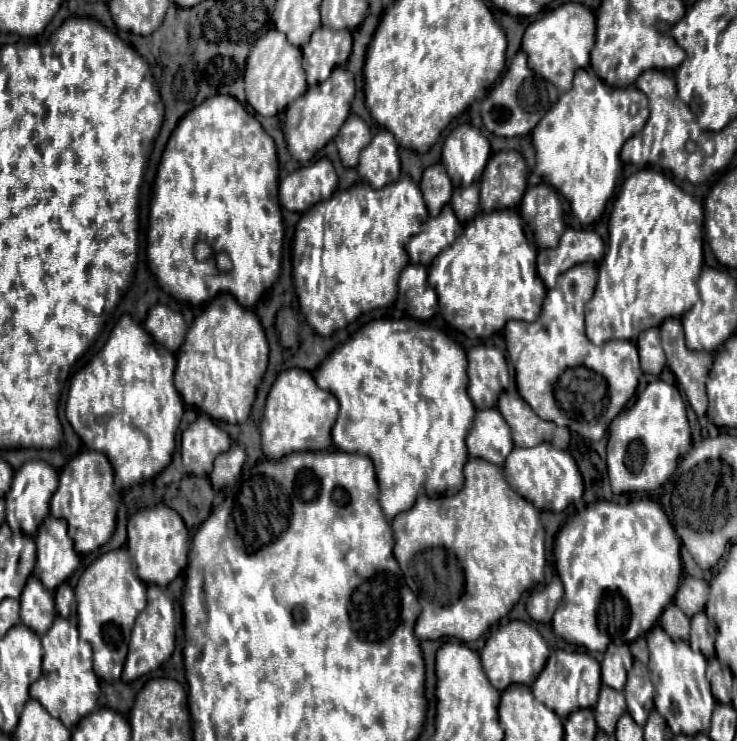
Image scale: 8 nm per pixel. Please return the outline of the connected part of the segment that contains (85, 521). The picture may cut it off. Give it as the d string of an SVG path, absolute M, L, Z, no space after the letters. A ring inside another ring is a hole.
M83 450L61 469L59 486L51 498L51 514L65 518L75 552L89 554L101 548L113 534L116 525L119 494L114 490L113 468L103 452Z

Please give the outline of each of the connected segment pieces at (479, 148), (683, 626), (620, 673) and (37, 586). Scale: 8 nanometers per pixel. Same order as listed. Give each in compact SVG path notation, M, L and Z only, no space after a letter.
M463 124L445 140L441 160L453 180L453 186L471 186L479 182L489 154L489 140L481 130L471 124Z
M669 604L669 608L665 608L659 618L659 626L665 628L673 640L689 640L689 618L675 604Z
M611 644L605 652L605 660L601 662L601 680L605 686L611 686L615 690L623 690L625 680L627 680L627 672L621 660L621 654L617 652L617 646Z
M31 576L21 594L21 622L43 636L55 620L55 600L37 576Z

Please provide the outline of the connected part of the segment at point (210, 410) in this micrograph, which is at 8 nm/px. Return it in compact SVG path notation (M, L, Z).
M219 294L215 300L207 304L207 308L195 318L191 324L185 344L177 352L177 368L175 368L175 388L183 396L183 400L197 408L199 412L209 414L213 420L223 420L229 424L245 422L249 418L251 406L255 402L257 384L261 382L267 368L269 344L263 332L263 326L253 310L243 308L231 294Z

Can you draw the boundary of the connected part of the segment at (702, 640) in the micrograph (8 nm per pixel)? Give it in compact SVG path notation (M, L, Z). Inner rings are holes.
M697 612L697 616L691 618L690 646L694 651L700 651L707 658L715 656L713 648L715 636L709 632L709 618L705 612Z

